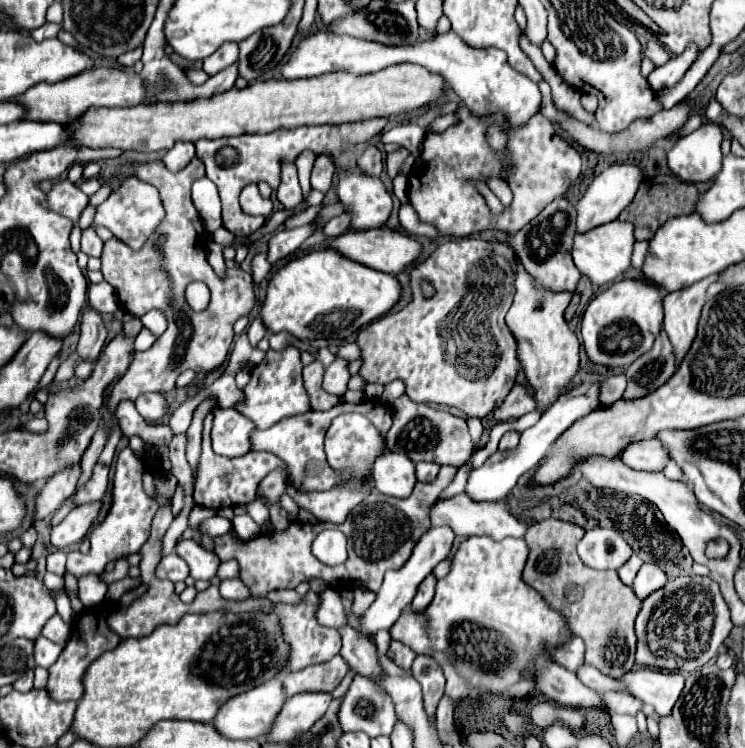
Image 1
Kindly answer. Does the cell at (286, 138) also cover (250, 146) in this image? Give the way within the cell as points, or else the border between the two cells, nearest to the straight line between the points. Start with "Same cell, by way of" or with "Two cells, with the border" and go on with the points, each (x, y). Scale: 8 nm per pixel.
Same cell, by way of (264, 146)

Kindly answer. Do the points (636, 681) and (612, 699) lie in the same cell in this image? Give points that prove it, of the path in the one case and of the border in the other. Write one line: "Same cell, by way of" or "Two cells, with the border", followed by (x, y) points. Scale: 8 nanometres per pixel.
Two cells, with the border (625, 690), (629, 694), (634, 695), (634, 697), (637, 697), (638, 699), (642, 700), (645, 704), (651, 706), (651, 708), (654, 708), (656, 716)

